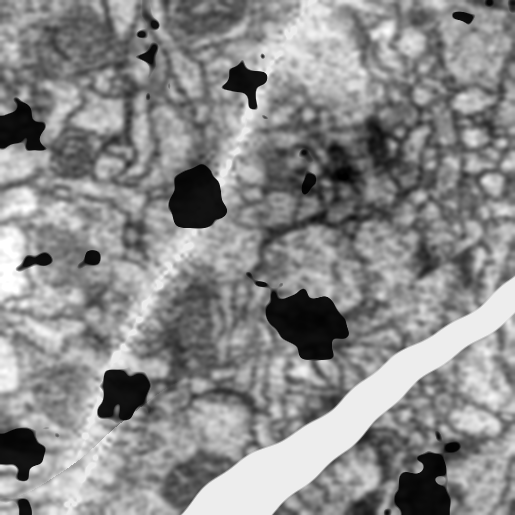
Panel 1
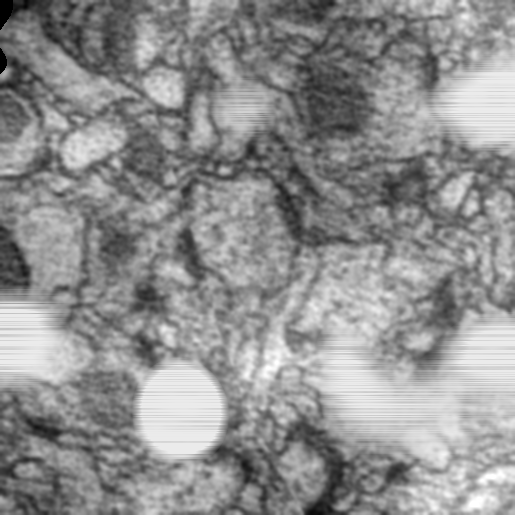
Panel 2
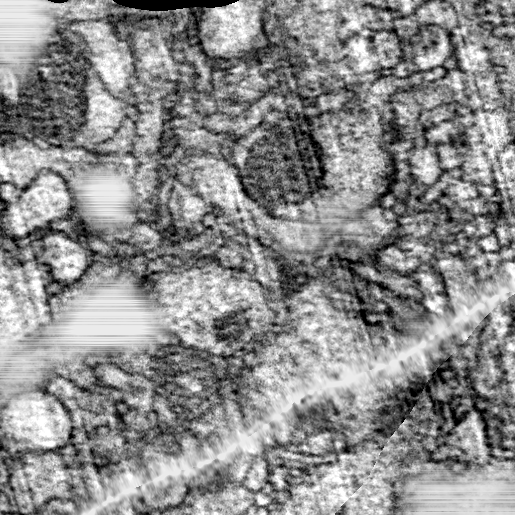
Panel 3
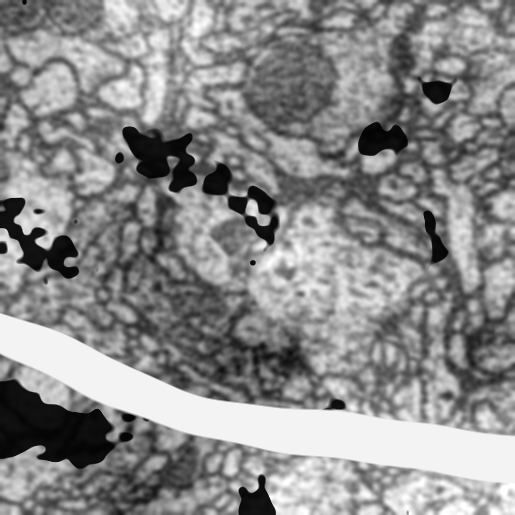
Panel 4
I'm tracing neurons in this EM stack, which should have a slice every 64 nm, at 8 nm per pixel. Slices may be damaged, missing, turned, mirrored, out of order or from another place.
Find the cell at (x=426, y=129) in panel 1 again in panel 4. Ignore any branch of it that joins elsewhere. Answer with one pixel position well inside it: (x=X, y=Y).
(x=394, y=187)

